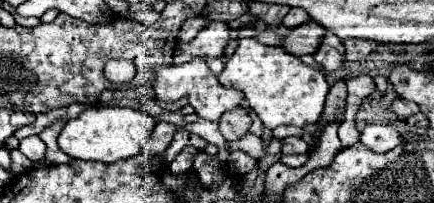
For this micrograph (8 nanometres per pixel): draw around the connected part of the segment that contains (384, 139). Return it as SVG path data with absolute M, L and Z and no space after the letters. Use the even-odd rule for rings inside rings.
M366 125L360 141L376 153L388 153L390 149L404 143L402 133L392 125Z

